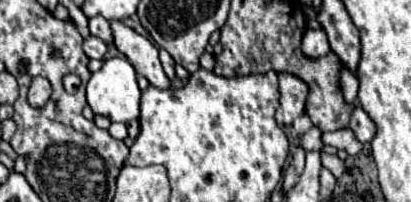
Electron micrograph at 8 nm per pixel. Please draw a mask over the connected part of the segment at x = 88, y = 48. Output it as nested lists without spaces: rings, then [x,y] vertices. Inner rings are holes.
[[[89,35],[85,41],[83,41],[83,51],[89,59],[103,59],[105,53],[107,53],[107,45],[105,41],[101,41],[99,37],[95,35]]]

